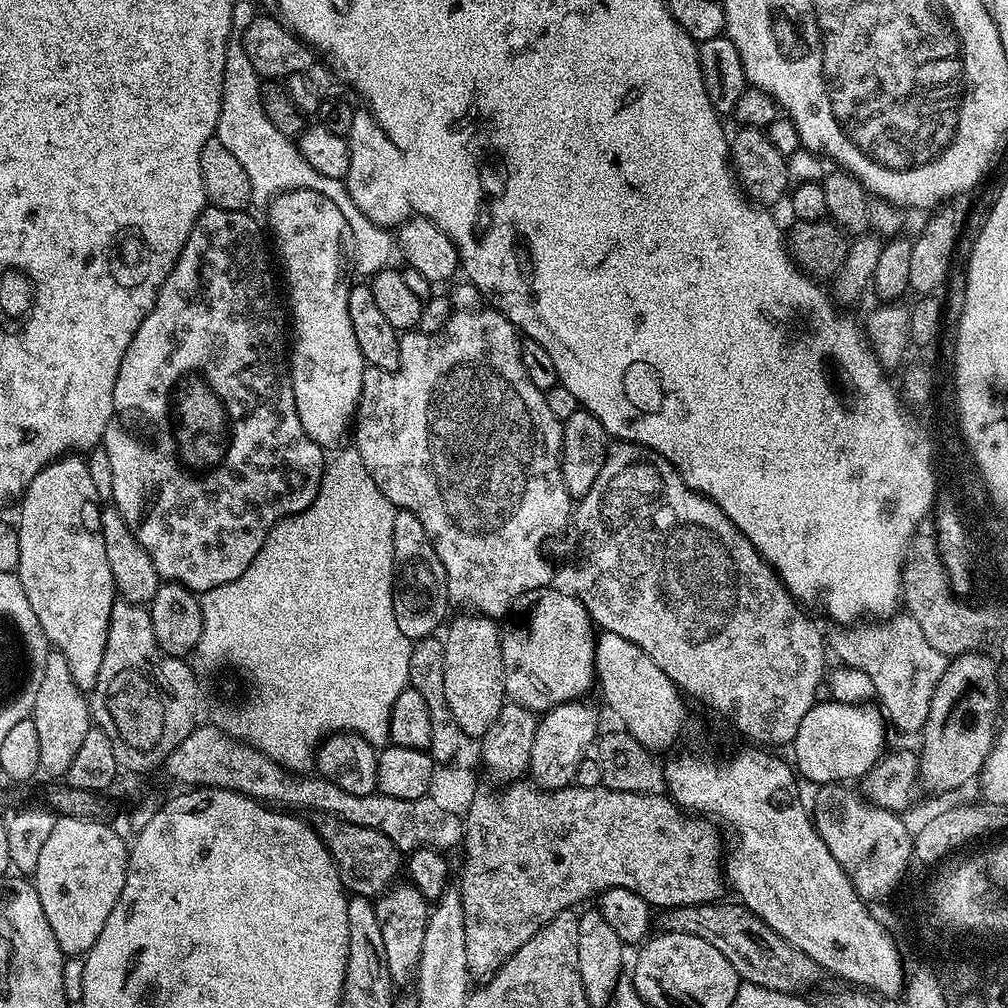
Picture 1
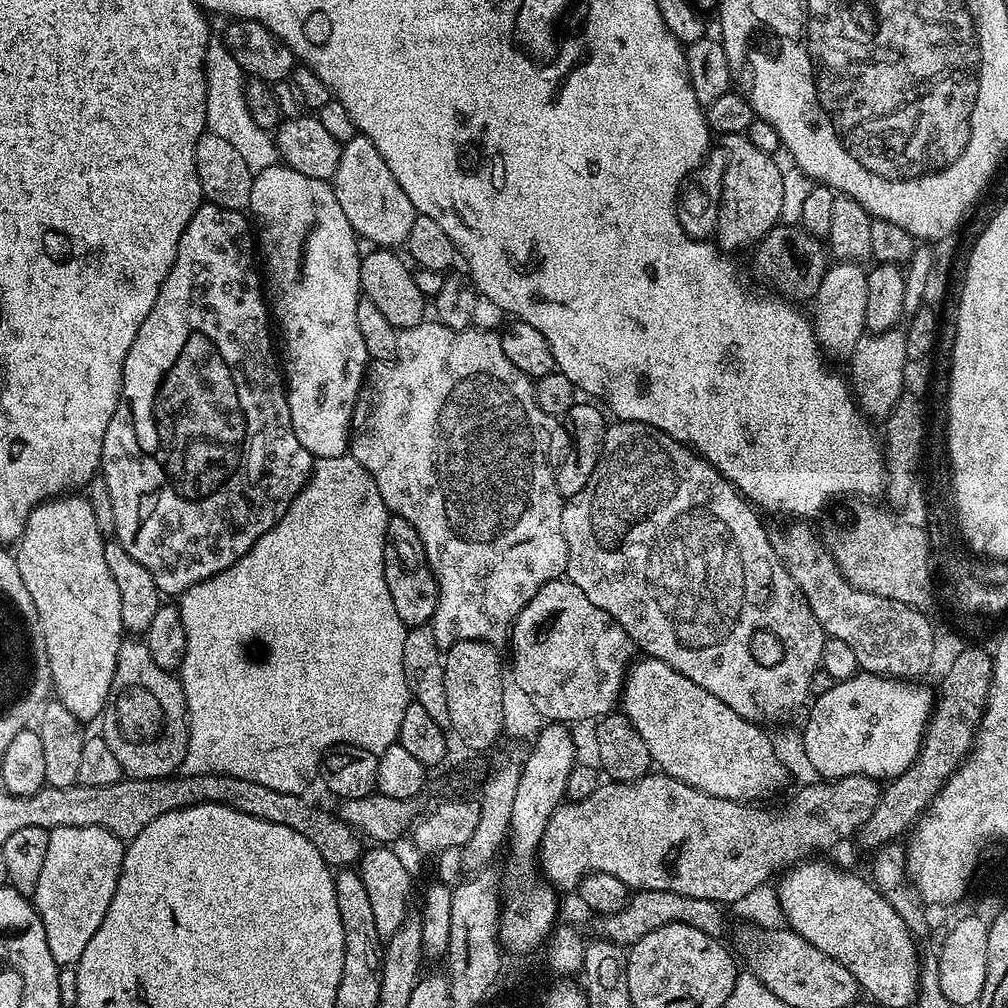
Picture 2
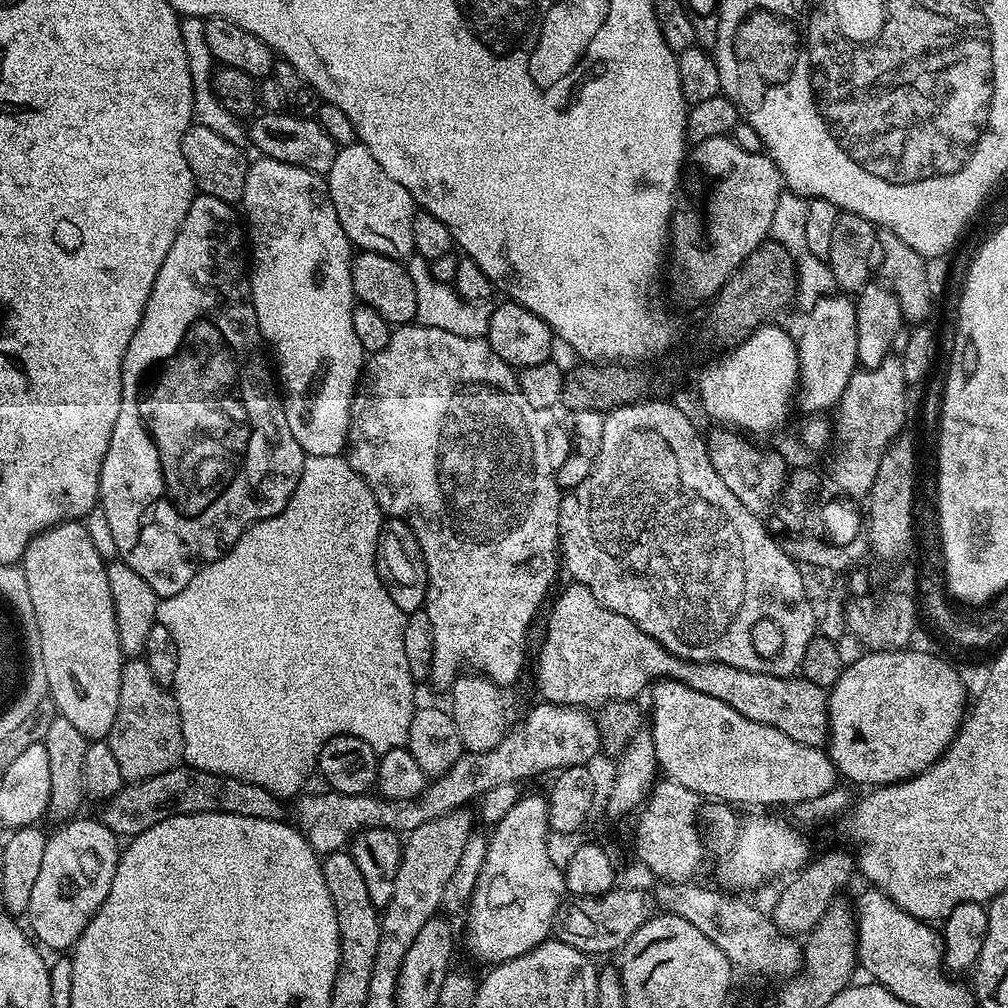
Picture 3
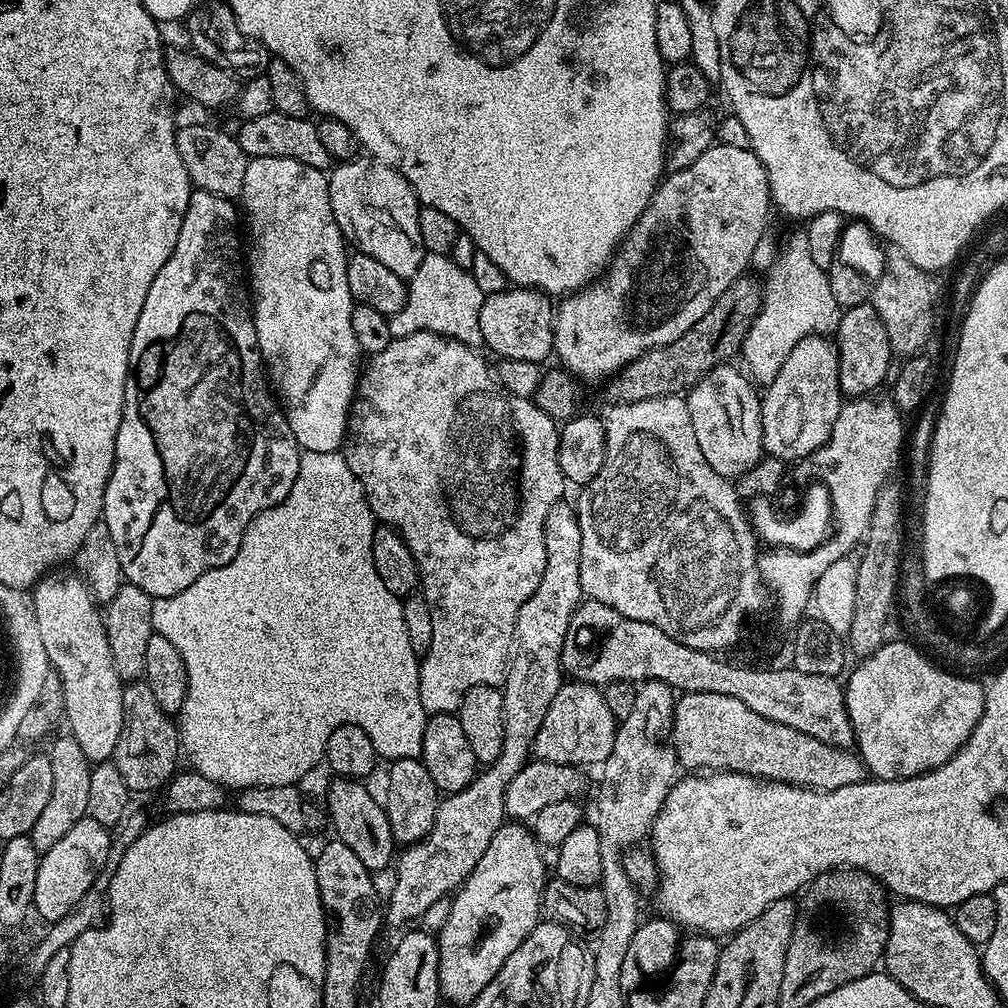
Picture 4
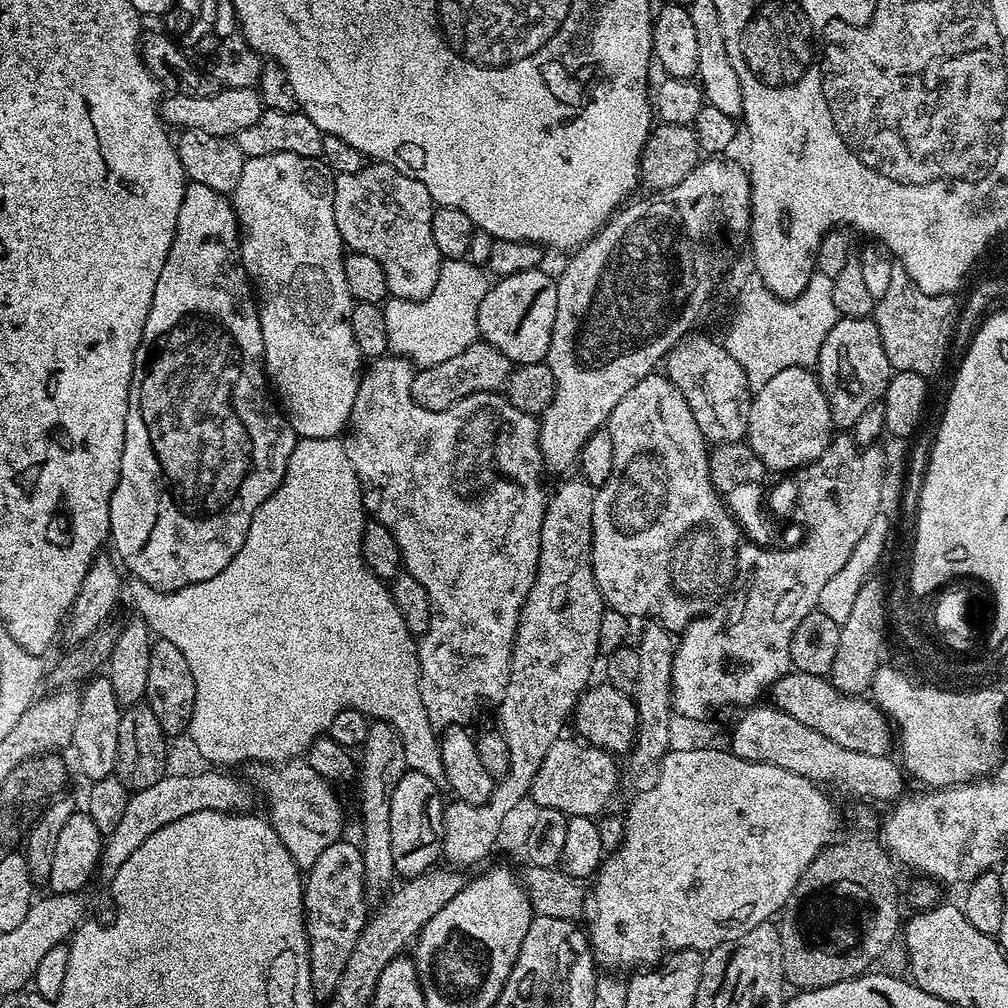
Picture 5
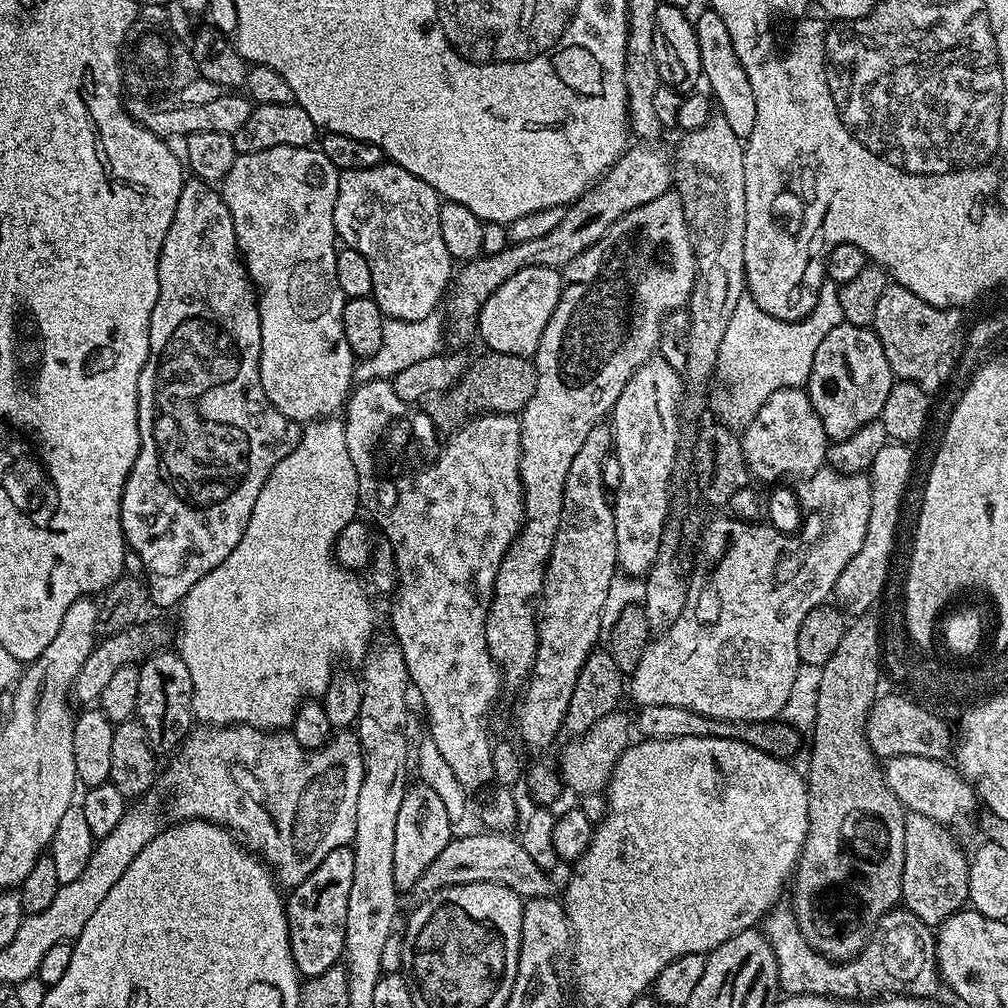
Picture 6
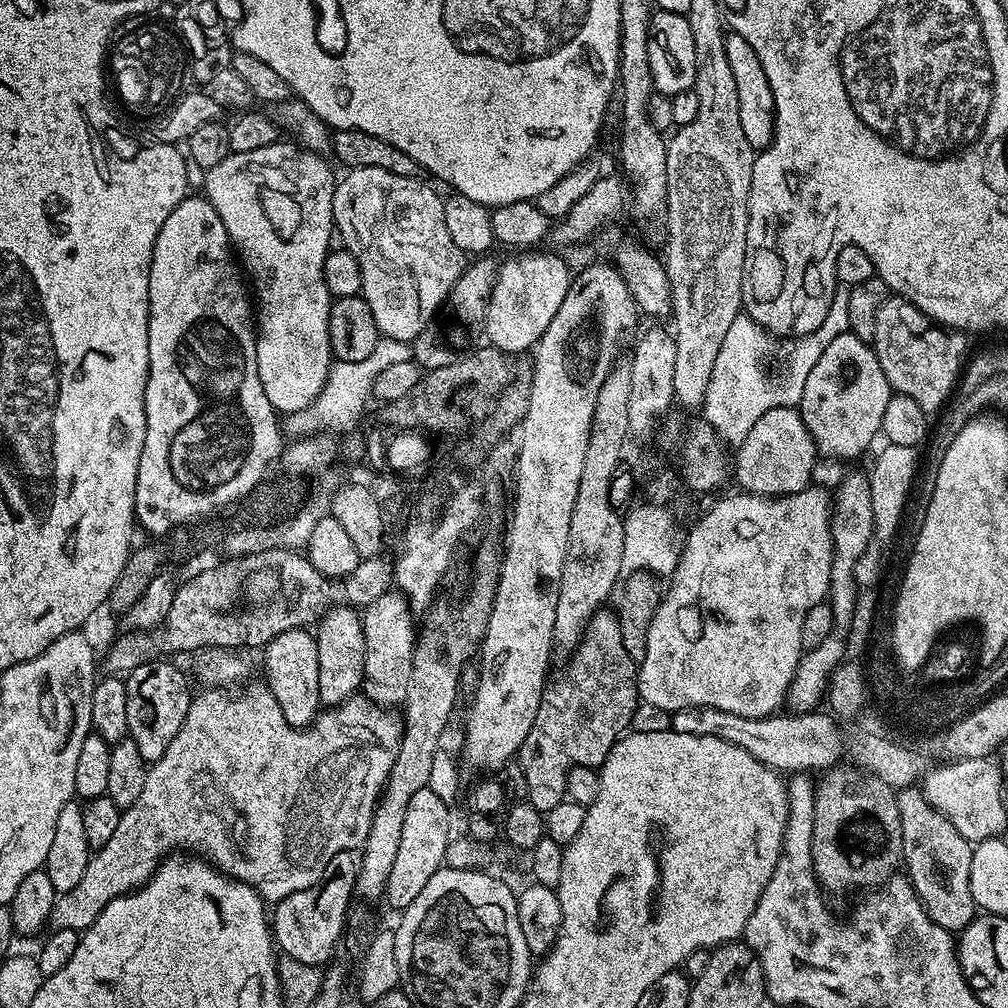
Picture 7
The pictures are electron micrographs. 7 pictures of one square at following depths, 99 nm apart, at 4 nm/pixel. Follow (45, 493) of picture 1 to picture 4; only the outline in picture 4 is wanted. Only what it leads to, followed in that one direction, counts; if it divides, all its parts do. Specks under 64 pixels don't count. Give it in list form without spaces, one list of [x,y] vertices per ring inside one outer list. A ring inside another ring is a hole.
[[[48,574],[43,577],[35,585],[30,603],[32,611],[36,614],[36,625],[38,626],[38,634],[42,638],[42,646],[46,646],[46,654],[48,655],[48,663],[60,675],[62,682],[62,694],[64,695],[64,720],[68,724],[67,731],[78,742],[78,746],[82,746],[82,754],[86,754],[86,758],[92,764],[103,764],[112,760],[114,750],[118,746],[118,734],[122,734],[122,722],[124,721],[124,707],[122,706],[122,698],[124,697],[125,685],[120,679],[118,670],[114,670],[114,658],[110,658],[110,642],[106,638],[106,630],[104,629],[104,617],[102,615],[101,605],[96,603],[92,596],[92,591],[88,589],[87,583],[79,575],[76,576],[56,576],[57,574]]]

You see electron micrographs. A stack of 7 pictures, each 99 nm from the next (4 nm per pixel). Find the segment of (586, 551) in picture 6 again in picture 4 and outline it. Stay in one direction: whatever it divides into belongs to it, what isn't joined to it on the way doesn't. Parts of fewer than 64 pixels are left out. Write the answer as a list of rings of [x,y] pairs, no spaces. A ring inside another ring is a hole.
[[[561,498],[557,504],[554,506],[550,506],[550,514],[546,514],[546,526],[544,527],[544,541],[546,542],[546,570],[542,574],[542,582],[538,586],[538,590],[534,590],[534,594],[530,594],[530,598],[526,598],[526,602],[522,602],[522,606],[518,610],[518,618],[516,619],[516,625],[514,626],[514,638],[512,639],[512,650],[510,653],[510,659],[508,662],[508,676],[504,680],[504,687],[502,689],[504,693],[504,741],[502,742],[502,754],[498,754],[498,758],[495,760],[493,764],[487,765],[486,770],[481,771],[479,775],[477,775],[476,779],[472,781],[472,783],[467,784],[464,789],[460,792],[453,792],[451,794],[445,795],[443,799],[437,803],[436,806],[436,817],[434,818],[434,826],[430,830],[430,834],[424,837],[423,840],[419,840],[416,844],[409,844],[407,847],[403,849],[399,853],[398,859],[395,861],[394,869],[396,868],[396,881],[392,884],[392,897],[389,900],[386,900],[386,924],[388,924],[392,928],[400,928],[403,929],[405,926],[403,924],[408,924],[411,922],[419,921],[419,918],[422,914],[426,914],[426,910],[430,910],[430,906],[434,906],[434,902],[438,902],[439,900],[445,899],[449,894],[455,893],[457,889],[459,889],[460,885],[463,884],[464,879],[467,878],[468,875],[472,873],[474,870],[474,866],[478,866],[478,858],[482,858],[482,854],[486,854],[486,846],[490,846],[490,838],[494,838],[494,834],[498,834],[498,830],[502,827],[503,824],[506,823],[506,817],[504,815],[504,799],[506,798],[506,788],[510,786],[510,782],[514,779],[514,774],[518,774],[518,770],[522,770],[524,765],[528,763],[530,757],[533,755],[532,751],[532,743],[534,742],[534,738],[538,734],[538,726],[542,726],[542,718],[546,718],[546,710],[550,710],[550,702],[554,702],[554,694],[558,694],[558,690],[560,689],[560,685],[565,683],[566,673],[563,668],[560,666],[560,655],[562,654],[562,650],[564,649],[564,639],[566,638],[566,634],[568,633],[568,627],[570,626],[570,618],[574,613],[576,613],[577,608],[580,607],[582,601],[585,599],[584,591],[582,590],[582,582],[580,581],[580,555],[582,554],[582,530],[578,530],[578,518],[576,517],[576,509],[573,507],[571,503],[567,504],[567,499]]]

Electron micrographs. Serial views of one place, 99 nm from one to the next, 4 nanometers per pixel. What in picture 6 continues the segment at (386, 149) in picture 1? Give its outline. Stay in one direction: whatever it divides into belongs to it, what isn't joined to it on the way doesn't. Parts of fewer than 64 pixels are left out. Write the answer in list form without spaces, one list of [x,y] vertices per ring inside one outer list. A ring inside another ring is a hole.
[[[391,162],[340,173],[334,206],[336,235],[347,247],[358,250],[358,254],[370,262],[371,297],[378,302],[387,319],[424,319],[433,315],[445,299],[454,276],[454,261],[450,250],[446,250],[446,242],[442,242],[442,226],[438,226],[441,203],[441,197],[429,184],[422,182],[422,178]]]

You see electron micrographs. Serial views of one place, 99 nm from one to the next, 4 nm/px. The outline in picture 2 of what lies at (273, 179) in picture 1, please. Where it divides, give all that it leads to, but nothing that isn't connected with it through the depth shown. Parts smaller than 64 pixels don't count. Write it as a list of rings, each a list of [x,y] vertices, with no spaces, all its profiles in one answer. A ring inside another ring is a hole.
[[[212,34],[208,37],[206,58],[204,59],[204,73],[206,74],[206,128],[218,138],[226,138],[238,155],[244,159],[246,166],[255,174],[266,170],[278,163],[276,142],[272,132],[262,130],[250,118],[250,110],[246,110],[244,85],[246,77],[234,62],[234,54],[226,46],[226,42],[219,35]]]

